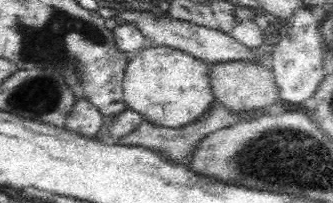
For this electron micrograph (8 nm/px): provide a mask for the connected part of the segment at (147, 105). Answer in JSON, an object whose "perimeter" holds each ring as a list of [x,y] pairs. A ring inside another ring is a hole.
{"perimeter":[[[155,45],[141,48],[126,63],[122,77],[123,101],[131,110],[138,111],[143,121],[173,129],[183,127],[199,119],[214,100],[210,66],[177,48]]]}

